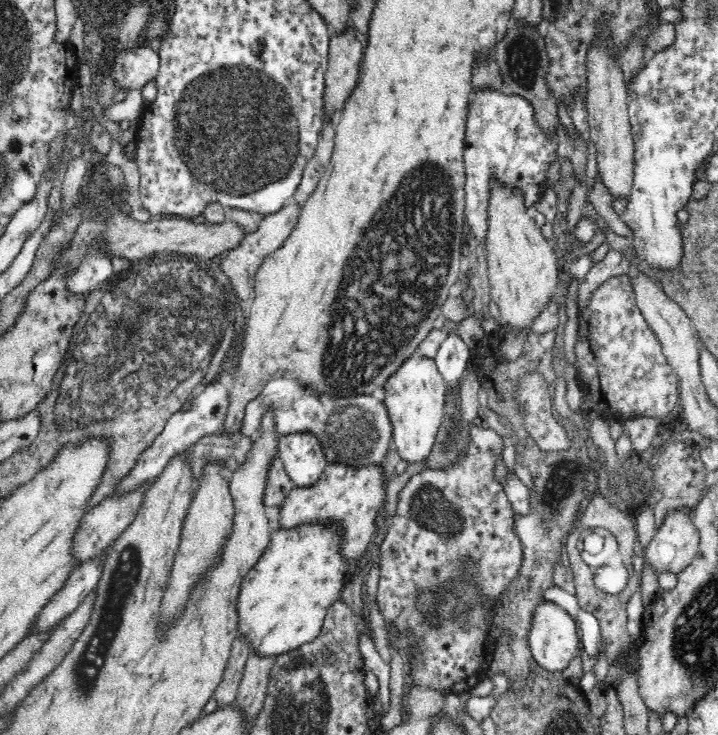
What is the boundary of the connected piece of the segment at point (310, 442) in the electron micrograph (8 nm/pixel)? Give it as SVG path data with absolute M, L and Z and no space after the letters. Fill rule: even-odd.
M298 432L280 435L278 456L296 487L308 488L324 472L326 459L314 434Z

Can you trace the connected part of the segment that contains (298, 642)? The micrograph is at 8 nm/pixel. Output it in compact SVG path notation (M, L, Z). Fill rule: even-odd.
M320 521L272 532L264 554L248 571L248 576L242 579L242 590L238 594L239 635L247 640L252 651L258 652L259 656L277 658L313 642L319 636L328 608L340 601L340 592L353 574L355 563L344 559L340 553L342 536L344 531L340 525Z

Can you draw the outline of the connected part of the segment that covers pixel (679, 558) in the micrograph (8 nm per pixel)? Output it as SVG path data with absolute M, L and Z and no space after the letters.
M690 510L668 512L659 529L643 551L643 560L655 571L680 574L692 562L699 547L699 534L690 517Z

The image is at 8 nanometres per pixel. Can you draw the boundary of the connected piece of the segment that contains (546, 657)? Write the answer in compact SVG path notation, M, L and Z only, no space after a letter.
M542 601L535 608L532 628L528 634L528 645L532 660L536 661L543 671L559 674L578 656L582 643L578 638L578 628L574 620L565 609L551 601Z

